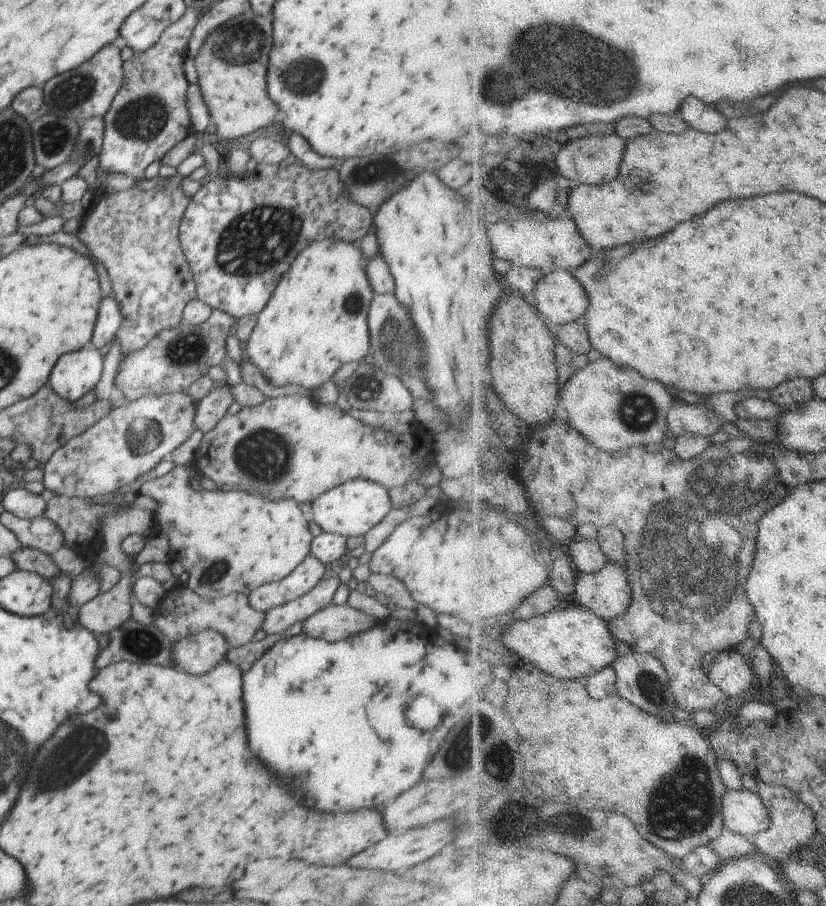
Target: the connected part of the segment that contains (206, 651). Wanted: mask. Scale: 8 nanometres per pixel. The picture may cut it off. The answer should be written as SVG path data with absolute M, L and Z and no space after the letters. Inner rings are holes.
M205 629L175 641L172 662L188 674L204 674L224 661L229 649L220 632Z

